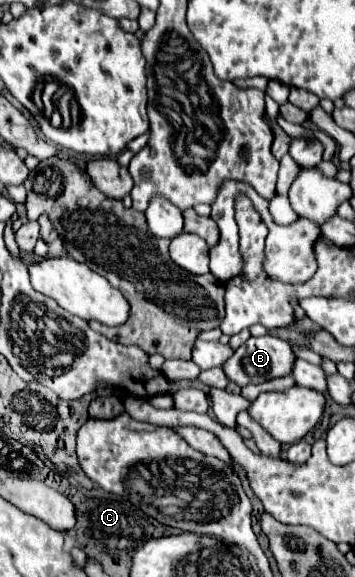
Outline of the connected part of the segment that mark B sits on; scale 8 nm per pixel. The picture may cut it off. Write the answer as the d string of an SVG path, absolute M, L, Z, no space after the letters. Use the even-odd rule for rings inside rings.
M262 335L262 337L250 337L242 347L238 347L234 351L234 355L224 363L222 369L230 381L244 387L250 383L264 383L264 381L270 381L276 377L292 375L294 361L296 361L296 355L288 341L274 337L274 335Z

